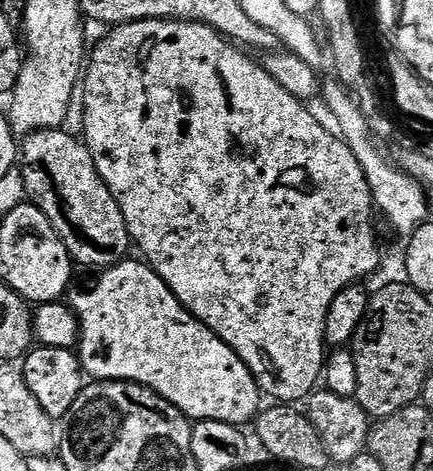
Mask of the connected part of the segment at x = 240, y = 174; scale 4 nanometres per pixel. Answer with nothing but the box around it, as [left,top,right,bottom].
[81,21,379,403]

